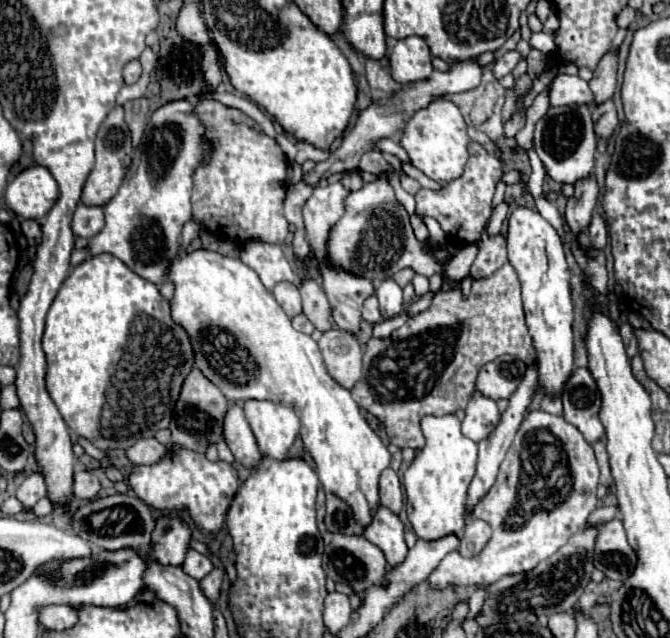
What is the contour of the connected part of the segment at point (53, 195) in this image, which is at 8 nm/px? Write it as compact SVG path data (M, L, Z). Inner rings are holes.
M30 166L6 188L4 200L22 218L42 220L60 196L54 176L44 166Z

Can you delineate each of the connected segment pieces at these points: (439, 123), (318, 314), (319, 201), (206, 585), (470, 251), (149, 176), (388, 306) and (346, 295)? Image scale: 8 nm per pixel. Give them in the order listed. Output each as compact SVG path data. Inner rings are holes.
M442 98L416 112L416 116L406 124L400 144L406 148L412 166L420 168L428 178L436 182L450 182L460 178L464 172L464 164L468 160L468 142L470 138L466 134L466 122L458 106Z
M304 278L304 284L300 286L300 296L302 296L302 304L304 304L304 314L306 318L316 326L316 330L330 330L330 304L324 296L324 292L320 290L318 282L314 282L312 278Z
M334 182L328 186L316 186L308 202L304 204L302 216L308 232L308 244L318 260L326 254L326 236L336 220L342 216L342 200L346 196L346 188L342 182Z
M214 568L207 576L200 580L200 588L211 603L219 598L219 590L224 578L224 572Z
M474 242L470 246L464 246L458 254L454 254L454 260L448 264L444 280L442 280L444 288L460 282L470 272L470 266L476 260L476 254L478 254L478 242Z
M188 100L160 106L146 124L118 194L104 206L106 226L88 240L86 248L90 250L90 256L104 252L112 254L140 278L164 284L168 270L180 252L182 226L192 218L192 172L208 158L208 152L210 142L204 138L204 128L198 124Z
M392 278L376 286L376 296L380 302L380 314L384 320L394 318L402 312L402 288Z
M322 268L322 286L334 306L334 322L340 330L350 334L360 332L360 308L362 302L374 294L374 286L366 278L356 278L350 272L336 268Z

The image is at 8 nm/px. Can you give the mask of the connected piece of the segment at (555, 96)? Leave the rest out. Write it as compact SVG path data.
M558 74L552 82L550 90L550 104L552 106L592 106L594 94L588 86L578 76L568 76L568 74Z

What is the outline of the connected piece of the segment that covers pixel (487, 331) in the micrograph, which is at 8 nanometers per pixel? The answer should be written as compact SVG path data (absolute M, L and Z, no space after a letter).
M510 262L492 276L474 280L468 296L460 288L440 290L424 312L388 338L370 338L364 348L362 378L352 388L352 398L384 424L392 444L420 450L424 444L420 418L466 408L482 364L502 354L512 354L526 366L536 360L524 320L520 280Z

